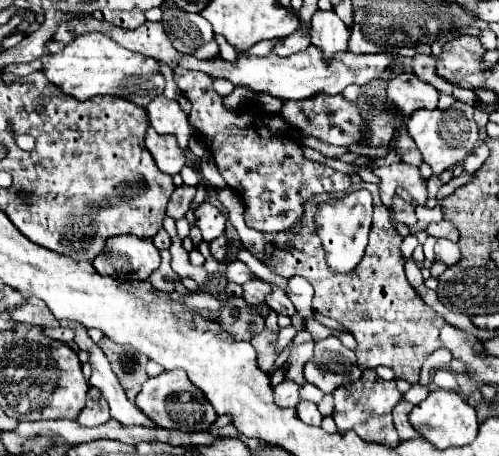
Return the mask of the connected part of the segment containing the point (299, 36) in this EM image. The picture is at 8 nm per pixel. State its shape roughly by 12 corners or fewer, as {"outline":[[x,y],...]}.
{"outline":[[297,30],[277,42],[273,52],[279,56],[305,50],[311,45],[310,33]]}

